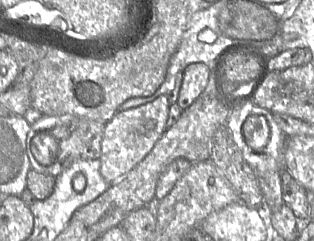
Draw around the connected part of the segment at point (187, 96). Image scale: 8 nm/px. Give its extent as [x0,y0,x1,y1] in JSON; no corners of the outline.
[177,63,209,111]

